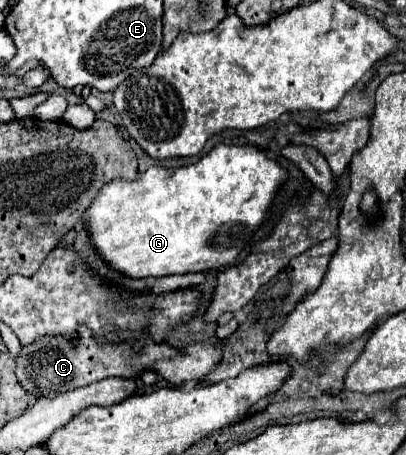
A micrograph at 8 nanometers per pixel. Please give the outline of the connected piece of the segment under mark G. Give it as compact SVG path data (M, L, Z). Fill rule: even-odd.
M216 145L208 155L192 165L166 169L150 167L134 181L114 179L94 199L92 207L82 217L92 249L116 273L130 279L184 275L192 271L220 269L234 263L238 253L250 243L252 233L260 227L266 211L288 173L262 151L252 145Z

